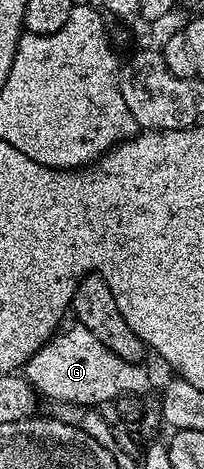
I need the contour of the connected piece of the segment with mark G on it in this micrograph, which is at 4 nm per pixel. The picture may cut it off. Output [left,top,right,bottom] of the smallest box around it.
[23,325,149,409]

